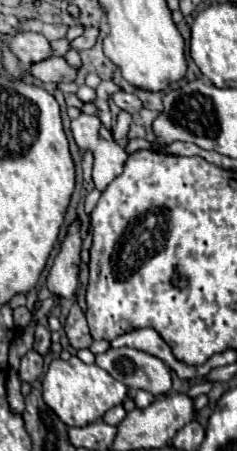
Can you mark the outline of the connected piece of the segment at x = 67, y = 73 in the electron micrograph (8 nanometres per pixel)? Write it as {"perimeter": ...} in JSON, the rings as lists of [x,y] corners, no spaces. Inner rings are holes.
{"perimeter":[[[46,58],[38,64],[30,64],[28,74],[38,78],[40,82],[72,82],[76,78],[76,70],[68,66],[64,58]]]}

